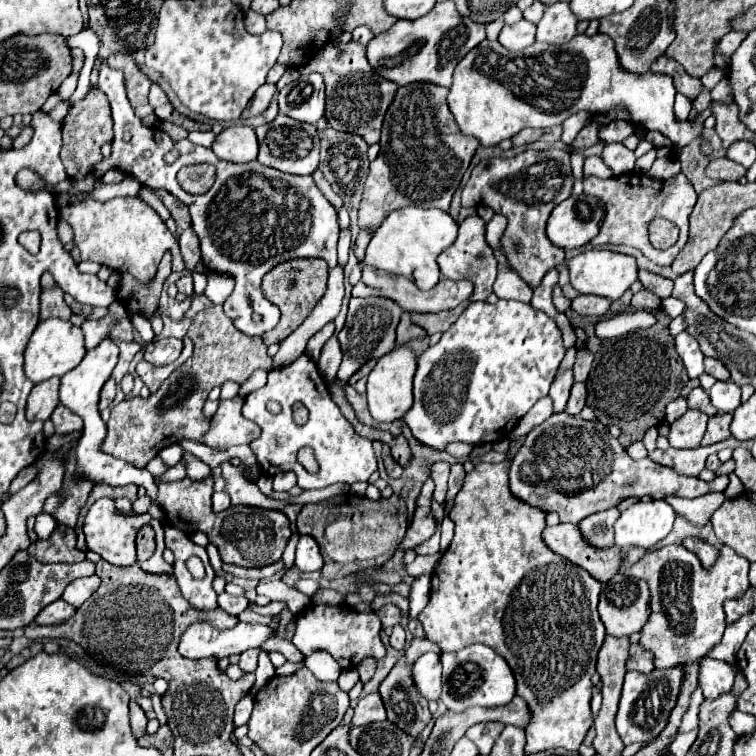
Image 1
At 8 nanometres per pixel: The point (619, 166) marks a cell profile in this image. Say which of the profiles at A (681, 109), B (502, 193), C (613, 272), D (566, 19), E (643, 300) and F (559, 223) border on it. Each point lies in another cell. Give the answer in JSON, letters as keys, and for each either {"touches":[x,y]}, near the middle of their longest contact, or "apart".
{"A":"apart","B":"apart","C":"apart","D":"apart","E":"apart","F":"apart"}

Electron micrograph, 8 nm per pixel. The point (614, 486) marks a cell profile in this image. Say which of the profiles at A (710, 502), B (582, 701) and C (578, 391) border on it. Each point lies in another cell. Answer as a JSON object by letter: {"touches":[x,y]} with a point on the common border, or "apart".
{"A":{"touches":[692,497]},"B":{"touches":[518,497]},"C":{"touches":[570,415]}}

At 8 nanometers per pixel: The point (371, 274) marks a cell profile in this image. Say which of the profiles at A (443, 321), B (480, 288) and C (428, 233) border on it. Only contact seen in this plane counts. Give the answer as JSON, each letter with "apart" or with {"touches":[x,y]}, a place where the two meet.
{"A":{"touches":[439,311]},"B":{"touches":[459,280]},"C":{"touches":[403,275]}}

